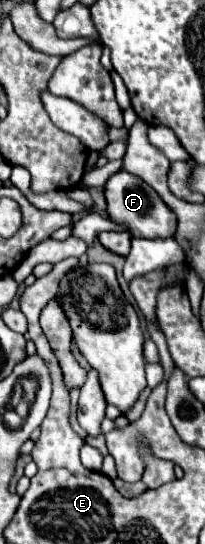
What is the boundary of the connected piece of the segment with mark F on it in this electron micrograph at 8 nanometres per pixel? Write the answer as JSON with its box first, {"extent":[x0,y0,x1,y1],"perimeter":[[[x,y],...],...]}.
{"extent":[105,172,177,238],"perimeter":[[[117,172],[105,182],[105,200],[107,200],[107,212],[113,222],[123,222],[129,226],[131,236],[137,238],[167,238],[173,236],[177,230],[177,216],[171,214],[171,210],[163,204],[159,194],[151,190],[143,180],[135,178],[127,172]]]}

